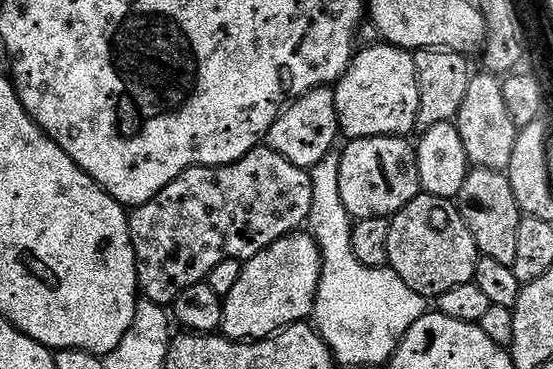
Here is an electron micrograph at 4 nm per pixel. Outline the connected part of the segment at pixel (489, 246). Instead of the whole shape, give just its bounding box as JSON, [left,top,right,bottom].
[456,166,524,265]

